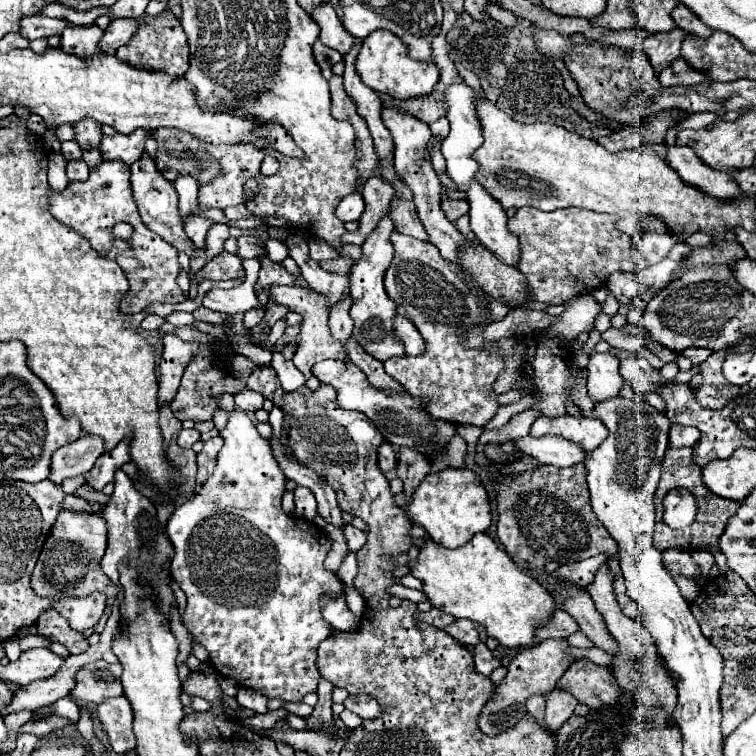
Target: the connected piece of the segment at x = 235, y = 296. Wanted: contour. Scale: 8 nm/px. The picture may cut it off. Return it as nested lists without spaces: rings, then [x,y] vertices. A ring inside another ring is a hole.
[[[256,258],[243,259],[242,265],[245,270],[245,280],[240,286],[232,290],[212,288],[202,298],[202,306],[224,312],[224,314],[236,314],[236,312],[248,312],[250,308],[258,306],[258,300],[254,296],[254,285],[258,278],[260,262]]]

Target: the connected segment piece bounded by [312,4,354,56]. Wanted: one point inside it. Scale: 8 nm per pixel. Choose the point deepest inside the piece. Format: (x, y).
(332, 33)

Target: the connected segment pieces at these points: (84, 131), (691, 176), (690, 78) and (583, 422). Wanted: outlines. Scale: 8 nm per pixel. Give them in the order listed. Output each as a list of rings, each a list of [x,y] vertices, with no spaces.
[[[82,120],[74,128],[76,128],[76,142],[80,146],[100,146],[102,132],[100,132],[100,124],[98,122]]]
[[[666,146],[666,150],[668,150],[668,156],[666,156],[668,164],[690,186],[700,186],[700,190],[708,190],[708,194],[712,194],[712,198],[736,198],[736,194],[744,194],[734,178],[704,166],[704,162],[700,162],[700,158],[696,158],[692,148],[688,148],[688,146],[668,148]]]
[[[684,58],[672,62],[672,66],[662,70],[658,78],[664,86],[694,86],[706,80],[706,76],[700,74],[698,70],[692,70],[692,66],[684,62]]]
[[[564,414],[564,418],[538,418],[532,424],[530,436],[546,436],[546,434],[562,436],[566,440],[574,440],[582,444],[584,450],[594,450],[606,440],[608,430],[598,418],[590,418],[590,416],[576,418]]]

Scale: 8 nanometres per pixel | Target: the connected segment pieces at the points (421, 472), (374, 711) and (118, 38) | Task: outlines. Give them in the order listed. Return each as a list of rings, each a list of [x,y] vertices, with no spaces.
[[[400,448],[396,474],[404,482],[404,490],[402,492],[406,496],[406,504],[404,504],[404,508],[406,508],[410,498],[412,498],[412,494],[414,494],[414,490],[422,482],[422,478],[426,474],[430,474],[430,464],[428,464],[428,460],[420,452],[410,450],[410,448]]]
[[[348,696],[344,700],[344,708],[358,714],[364,720],[372,720],[382,714],[382,706],[372,696]]]
[[[116,18],[110,22],[110,26],[104,30],[104,38],[100,42],[100,50],[114,52],[118,46],[124,46],[136,32],[138,22],[130,18]]]

